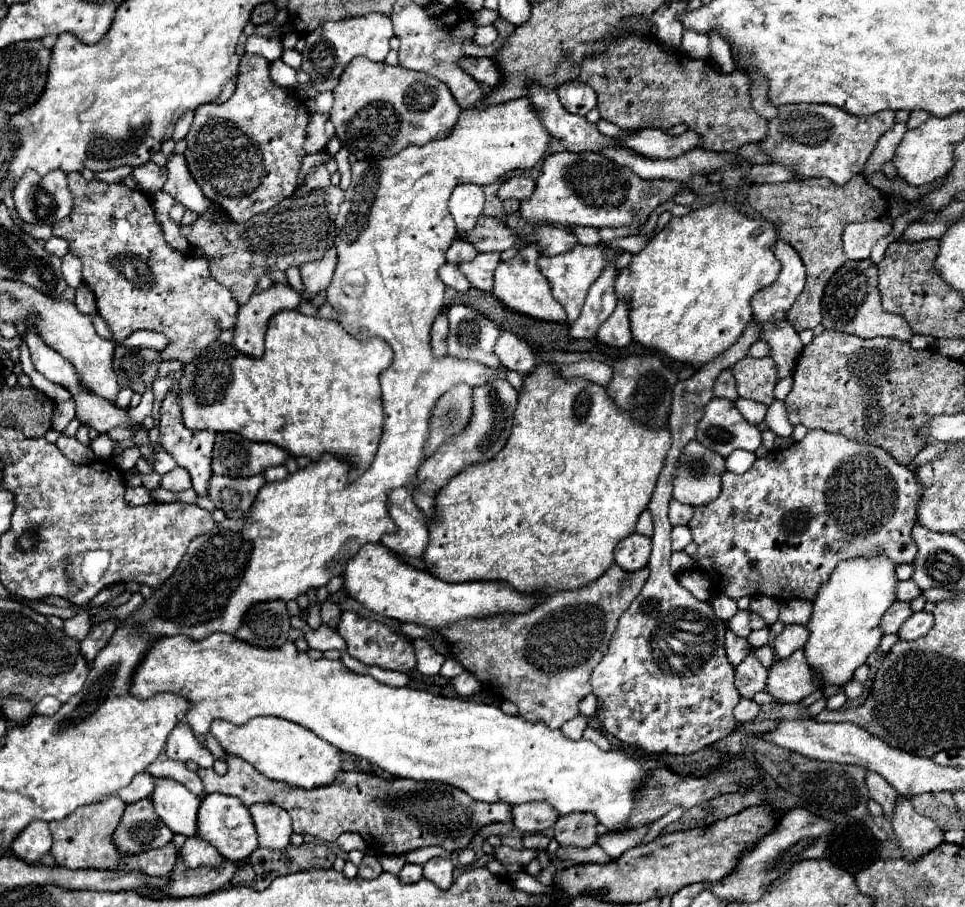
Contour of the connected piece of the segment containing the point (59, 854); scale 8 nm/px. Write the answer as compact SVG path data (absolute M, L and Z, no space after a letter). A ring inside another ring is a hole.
M111 796L105 802L83 806L83 810L75 810L71 818L63 818L63 822L49 822L51 834L53 834L53 848L51 854L59 866L79 870L79 868L99 868L99 870L121 870L121 872L145 872L149 876L167 876L177 860L177 850L173 844L155 848L155 850L145 850L139 854L129 854L121 852L115 842L113 842L113 832L115 826L121 822L125 804Z

